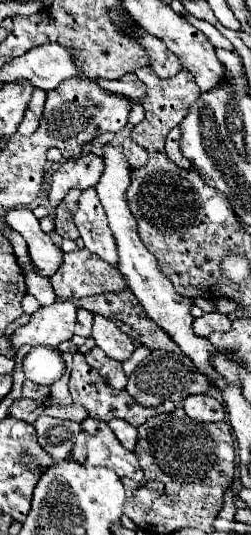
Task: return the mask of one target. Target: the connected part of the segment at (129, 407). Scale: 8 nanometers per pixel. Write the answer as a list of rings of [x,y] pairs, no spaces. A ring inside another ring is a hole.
[[[80,352],[74,354],[68,388],[70,388],[70,394],[72,394],[74,402],[80,404],[80,406],[84,406],[84,408],[88,410],[88,416],[94,418],[94,420],[104,420],[104,422],[108,422],[110,418],[122,418],[122,420],[126,420],[128,424],[132,424],[132,426],[138,428],[138,426],[144,424],[150,416],[162,414],[162,412],[172,412],[172,410],[174,410],[174,404],[172,404],[170,400],[168,400],[168,402],[162,402],[162,404],[156,406],[156,408],[142,408],[142,406],[138,406],[138,404],[134,402],[134,398],[132,398],[126,390],[114,390],[114,388],[106,386],[106,382],[102,380],[102,376],[100,376],[94,368],[88,366],[88,362],[84,360],[84,354],[80,354]]]

